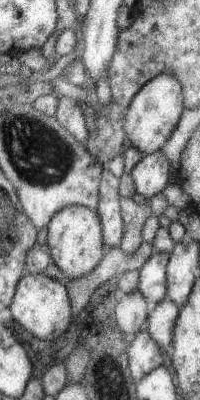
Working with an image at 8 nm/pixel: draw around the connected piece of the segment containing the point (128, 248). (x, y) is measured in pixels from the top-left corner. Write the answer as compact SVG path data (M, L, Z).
M120 197L119 206L123 221L123 234L118 248L124 254L132 254L142 243L140 241L140 229L147 220L151 219L151 209L146 202L136 203L132 198L125 197Z

